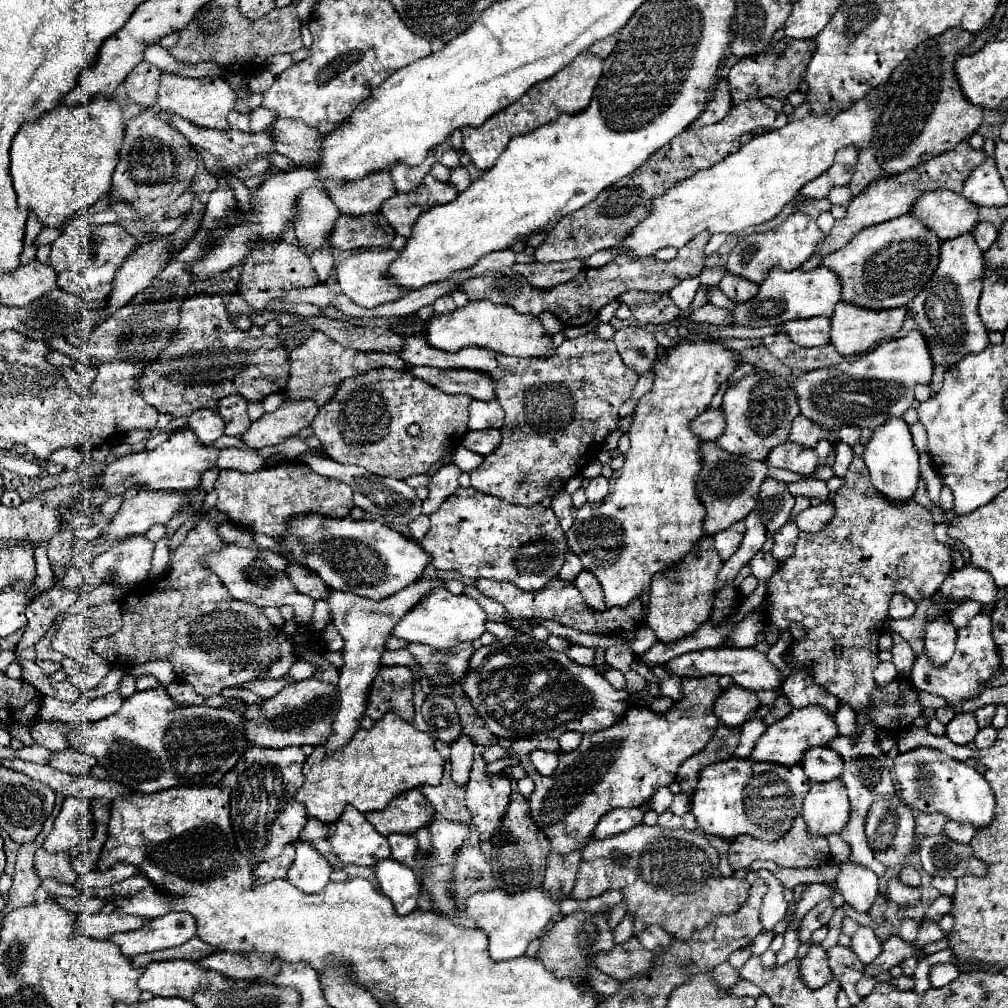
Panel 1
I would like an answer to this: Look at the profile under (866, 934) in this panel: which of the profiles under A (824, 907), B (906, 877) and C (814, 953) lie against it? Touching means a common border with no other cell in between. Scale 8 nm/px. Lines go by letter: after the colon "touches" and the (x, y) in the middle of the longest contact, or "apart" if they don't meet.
A: apart
B: apart
C: apart

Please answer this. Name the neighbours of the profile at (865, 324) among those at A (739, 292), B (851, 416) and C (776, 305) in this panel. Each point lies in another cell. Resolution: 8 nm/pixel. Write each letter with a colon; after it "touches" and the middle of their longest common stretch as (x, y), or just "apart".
A: apart
B: touches (872, 349)
C: touches (835, 308)

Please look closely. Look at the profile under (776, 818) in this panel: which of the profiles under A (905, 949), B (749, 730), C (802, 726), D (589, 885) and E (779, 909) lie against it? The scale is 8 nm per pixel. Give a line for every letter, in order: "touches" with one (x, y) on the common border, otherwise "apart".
A: apart
B: touches (740, 757)
C: touches (773, 762)
D: touches (703, 831)
E: apart

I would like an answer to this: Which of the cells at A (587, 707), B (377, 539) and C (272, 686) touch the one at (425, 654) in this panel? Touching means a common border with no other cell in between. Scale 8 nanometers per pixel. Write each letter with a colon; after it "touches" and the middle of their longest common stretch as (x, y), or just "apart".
A: touches (469, 667)
B: apart
C: apart

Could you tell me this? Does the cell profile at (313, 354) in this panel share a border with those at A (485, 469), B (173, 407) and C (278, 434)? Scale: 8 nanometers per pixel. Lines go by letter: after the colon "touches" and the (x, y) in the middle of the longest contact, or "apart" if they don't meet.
A: touches (402, 360)
B: touches (288, 371)
C: touches (303, 400)

